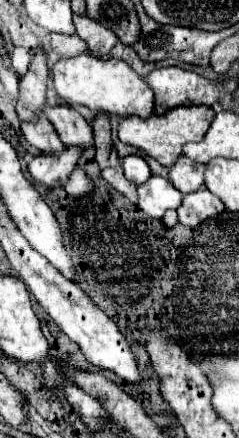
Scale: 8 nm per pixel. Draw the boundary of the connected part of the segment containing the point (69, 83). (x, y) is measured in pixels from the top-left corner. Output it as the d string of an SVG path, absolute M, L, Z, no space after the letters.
M92 53L60 59L52 67L52 81L56 93L66 105L84 105L92 111L106 111L118 117L150 117L154 113L152 89L148 89L148 85L144 85L144 79L120 59L100 59Z

